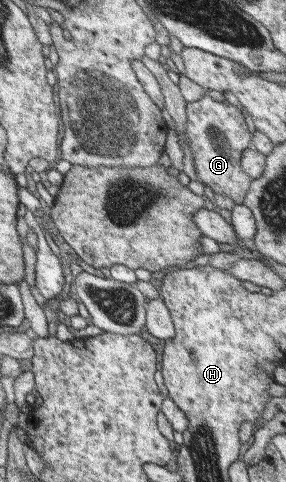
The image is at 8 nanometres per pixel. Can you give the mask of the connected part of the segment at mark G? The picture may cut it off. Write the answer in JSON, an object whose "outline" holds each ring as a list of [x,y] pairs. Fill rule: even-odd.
{"outline":[[[207,95],[195,102],[187,102],[187,117],[186,132],[190,138],[188,143],[198,182],[202,182],[216,193],[226,194],[236,204],[243,204],[248,190],[252,190],[252,183],[255,181],[244,172],[244,169],[241,169],[242,165],[240,165],[244,150],[254,145],[254,135],[248,128],[251,118],[242,109],[228,104],[228,101],[214,101]],[[221,133],[224,137],[219,137],[218,134]],[[224,138],[227,142],[225,145]]]}

